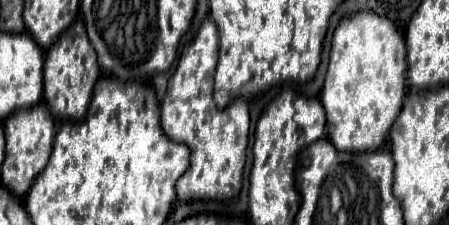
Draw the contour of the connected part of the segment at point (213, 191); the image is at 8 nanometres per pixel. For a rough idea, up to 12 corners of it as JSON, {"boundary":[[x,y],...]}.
{"boundary":[[207,16],[183,46],[161,128],[191,148],[179,200],[229,200],[249,144],[243,98],[213,102]]}

